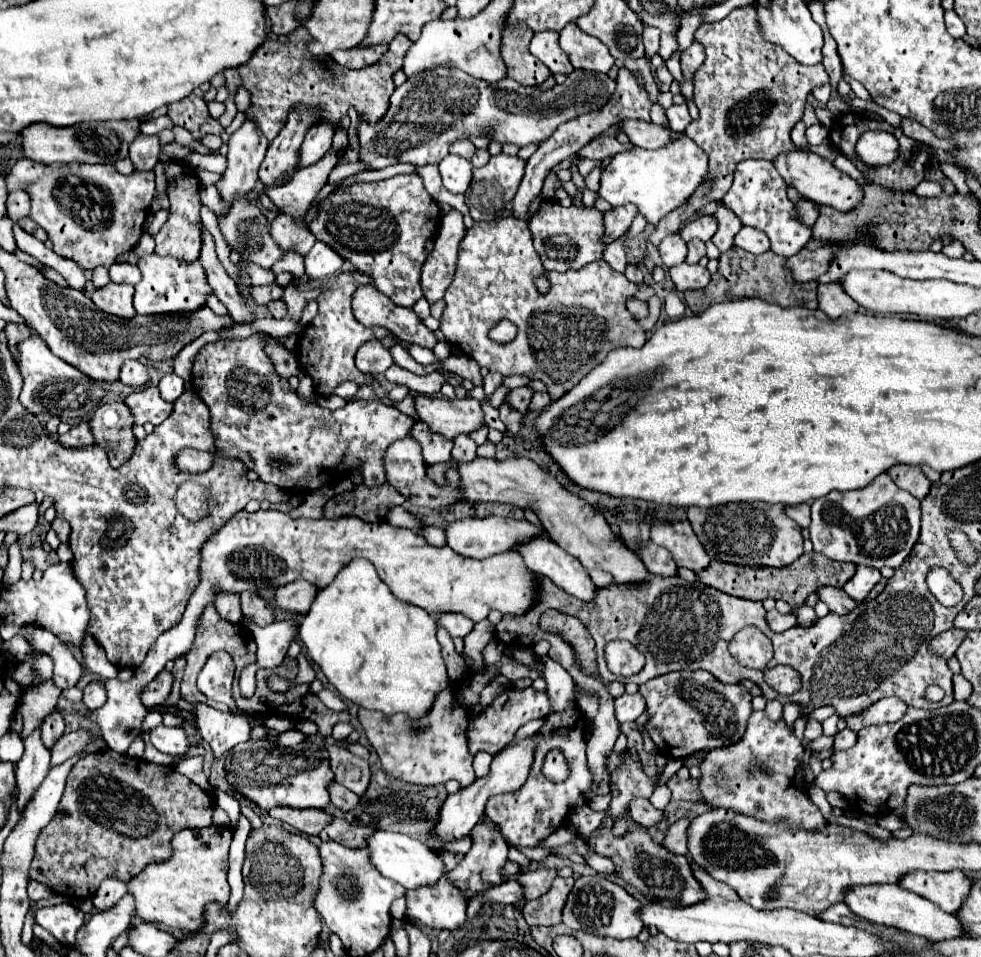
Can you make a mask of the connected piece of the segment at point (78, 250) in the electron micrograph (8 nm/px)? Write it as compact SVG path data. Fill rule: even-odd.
M19 160L15 168L5 176L7 190L25 190L31 198L31 218L35 224L39 224L49 240L53 242L53 250L63 256L75 260L81 268L93 270L97 266L111 266L119 254L125 254L135 248L143 234L143 224L149 214L151 198L155 194L155 174L153 170L147 172L133 172L129 176L117 172L111 164L37 164L33 160ZM67 204L85 204L85 222L73 216L73 210L67 208Z

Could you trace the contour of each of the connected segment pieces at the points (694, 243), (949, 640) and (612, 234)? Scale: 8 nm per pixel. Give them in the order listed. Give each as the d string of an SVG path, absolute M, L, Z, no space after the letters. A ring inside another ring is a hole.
M691 240L689 244L689 252L687 252L687 264L699 264L699 260L707 254L707 250L705 250L705 242L701 242L701 240Z
M951 628L947 632L943 632L943 636L937 636L935 640L931 640L931 652L935 652L935 656L943 656L945 660L953 658L959 644L965 639L965 630L957 630Z
M621 206L621 208L613 208L611 212L605 212L603 242L609 244L609 242L617 240L619 236L623 236L631 228L637 214L639 214L639 210L635 206Z

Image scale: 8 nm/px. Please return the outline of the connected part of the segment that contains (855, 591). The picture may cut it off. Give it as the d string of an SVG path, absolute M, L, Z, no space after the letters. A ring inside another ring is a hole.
M859 566L855 576L843 586L843 590L855 600L855 602L863 602L867 598L867 594L871 592L871 588L881 580L881 572L877 568L867 568L867 566Z

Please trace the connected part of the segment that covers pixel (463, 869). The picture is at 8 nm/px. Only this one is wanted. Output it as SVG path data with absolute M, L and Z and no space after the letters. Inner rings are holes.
M483 816L483 820L473 828L471 832L471 840L473 840L473 846L471 850L465 854L465 858L447 874L449 880L453 880L463 892L467 898L471 898L475 892L479 890L485 890L487 886L493 886L493 884L501 884L501 866L505 864L507 860L507 852L509 852L509 846L507 842L503 840L503 836L499 834L499 824L495 824L493 820L487 820L487 816Z

